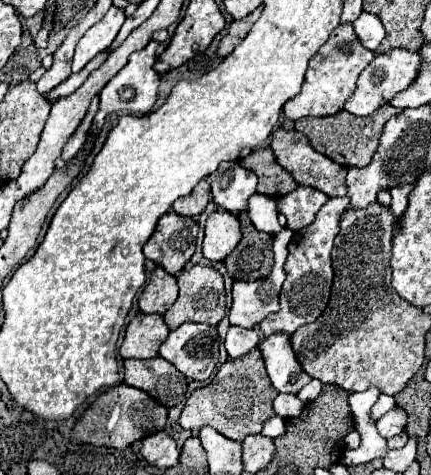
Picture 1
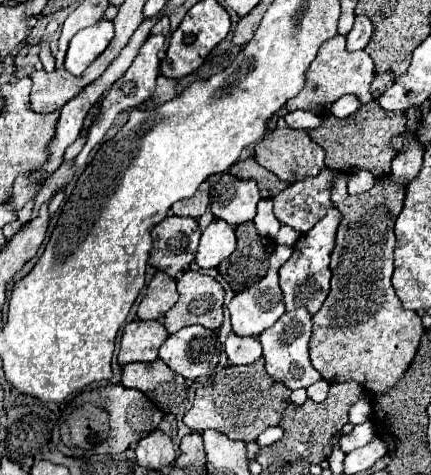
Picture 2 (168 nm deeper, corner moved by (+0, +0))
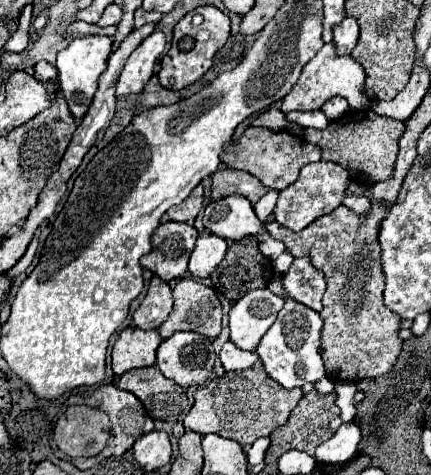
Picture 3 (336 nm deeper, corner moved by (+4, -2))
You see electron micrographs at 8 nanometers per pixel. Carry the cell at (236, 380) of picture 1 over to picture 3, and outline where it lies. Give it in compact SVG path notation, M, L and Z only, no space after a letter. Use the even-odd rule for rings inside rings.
M261 360L253 364L253 368L225 372L217 376L209 384L201 386L195 392L195 404L183 420L185 430L193 430L199 434L219 434L223 438L235 440L241 446L251 446L257 438L269 436L277 426L285 424L291 410L297 406L303 396L301 388L285 390L263 370Z

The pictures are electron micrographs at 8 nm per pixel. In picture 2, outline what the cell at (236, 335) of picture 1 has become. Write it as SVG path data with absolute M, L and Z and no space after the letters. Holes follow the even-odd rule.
M231 332L225 342L225 352L231 364L253 364L261 358L261 344L257 338L237 338Z

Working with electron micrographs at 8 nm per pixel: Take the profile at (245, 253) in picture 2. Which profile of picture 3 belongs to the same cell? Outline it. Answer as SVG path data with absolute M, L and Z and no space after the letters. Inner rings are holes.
M255 236L231 242L223 262L211 274L213 286L231 302L251 290L265 288L273 278L273 264L261 254Z

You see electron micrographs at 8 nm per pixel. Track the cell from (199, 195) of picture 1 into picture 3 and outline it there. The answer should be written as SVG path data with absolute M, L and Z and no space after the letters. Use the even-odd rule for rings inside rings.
M197 186L191 194L189 194L189 200L183 200L181 204L177 206L171 206L169 208L169 218L173 222L187 222L187 224L193 224L199 210L203 206L203 186Z

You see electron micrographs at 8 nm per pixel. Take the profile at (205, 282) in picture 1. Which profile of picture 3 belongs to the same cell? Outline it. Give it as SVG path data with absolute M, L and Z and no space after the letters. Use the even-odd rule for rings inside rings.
M183 278L173 288L173 312L159 326L161 338L169 338L179 330L193 330L207 338L217 338L221 332L221 304L213 288L199 280Z

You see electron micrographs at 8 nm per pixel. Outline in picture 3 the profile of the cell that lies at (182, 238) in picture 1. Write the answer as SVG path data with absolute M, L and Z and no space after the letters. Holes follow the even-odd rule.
M181 222L159 224L151 238L151 252L141 258L141 266L169 282L187 272L187 262L197 240L195 226Z

